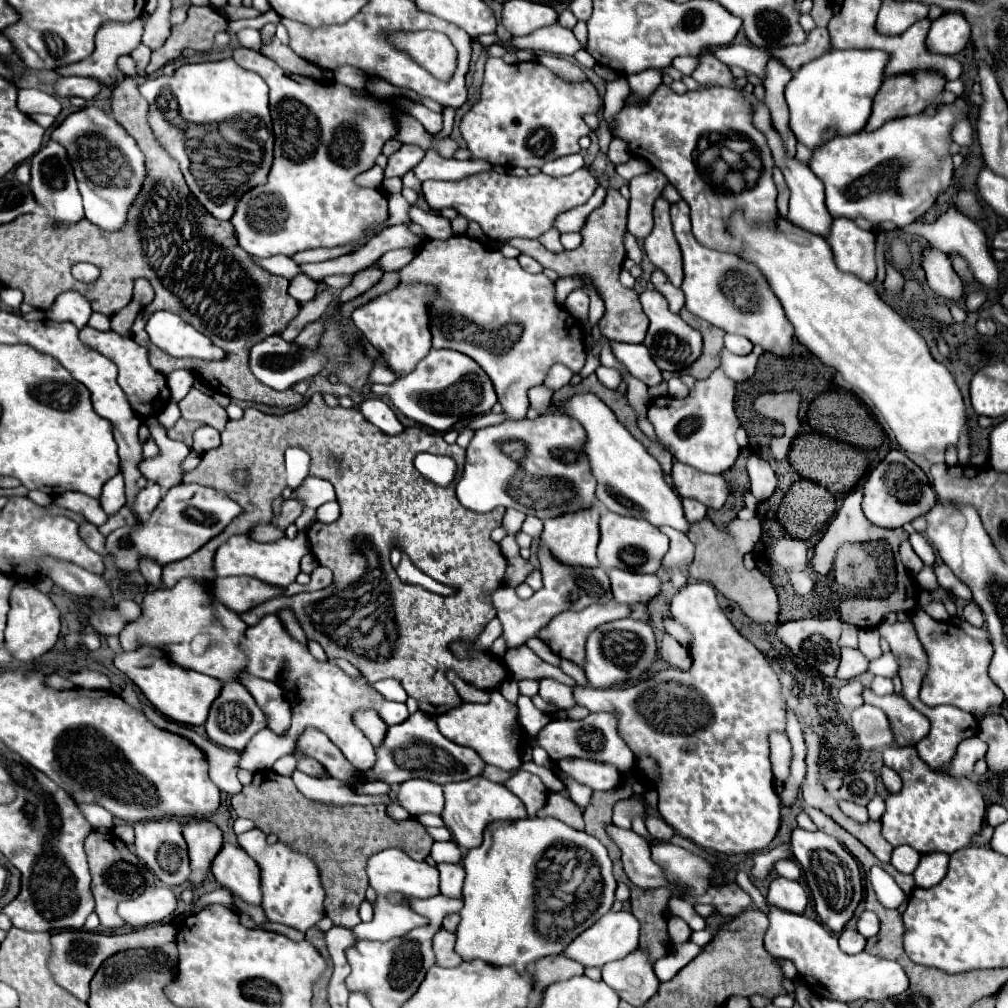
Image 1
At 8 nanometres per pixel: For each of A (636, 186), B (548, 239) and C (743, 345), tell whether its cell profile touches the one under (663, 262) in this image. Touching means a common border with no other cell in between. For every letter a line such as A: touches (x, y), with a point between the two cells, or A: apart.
A: touches (653, 218)
B: apart
C: apart

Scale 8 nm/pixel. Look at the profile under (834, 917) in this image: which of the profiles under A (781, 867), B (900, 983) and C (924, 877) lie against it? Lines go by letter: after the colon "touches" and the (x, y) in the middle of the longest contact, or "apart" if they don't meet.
A: touches (797, 862)
B: touches (825, 925)
C: apart

